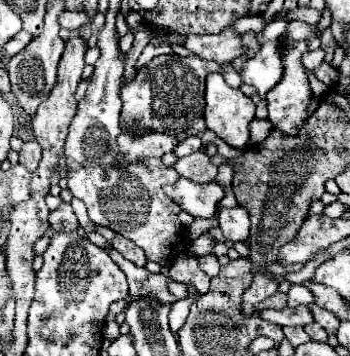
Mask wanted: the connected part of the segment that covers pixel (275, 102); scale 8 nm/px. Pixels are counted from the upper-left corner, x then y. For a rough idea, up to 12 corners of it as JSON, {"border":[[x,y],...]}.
{"border":[[306,42],[282,48],[284,76],[268,94],[268,120],[296,136],[308,120]]}

